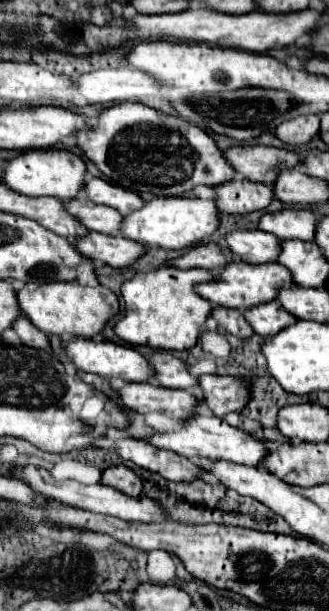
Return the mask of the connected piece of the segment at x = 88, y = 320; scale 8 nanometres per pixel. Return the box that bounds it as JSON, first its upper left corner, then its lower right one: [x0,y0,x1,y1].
[17,281,119,337]

